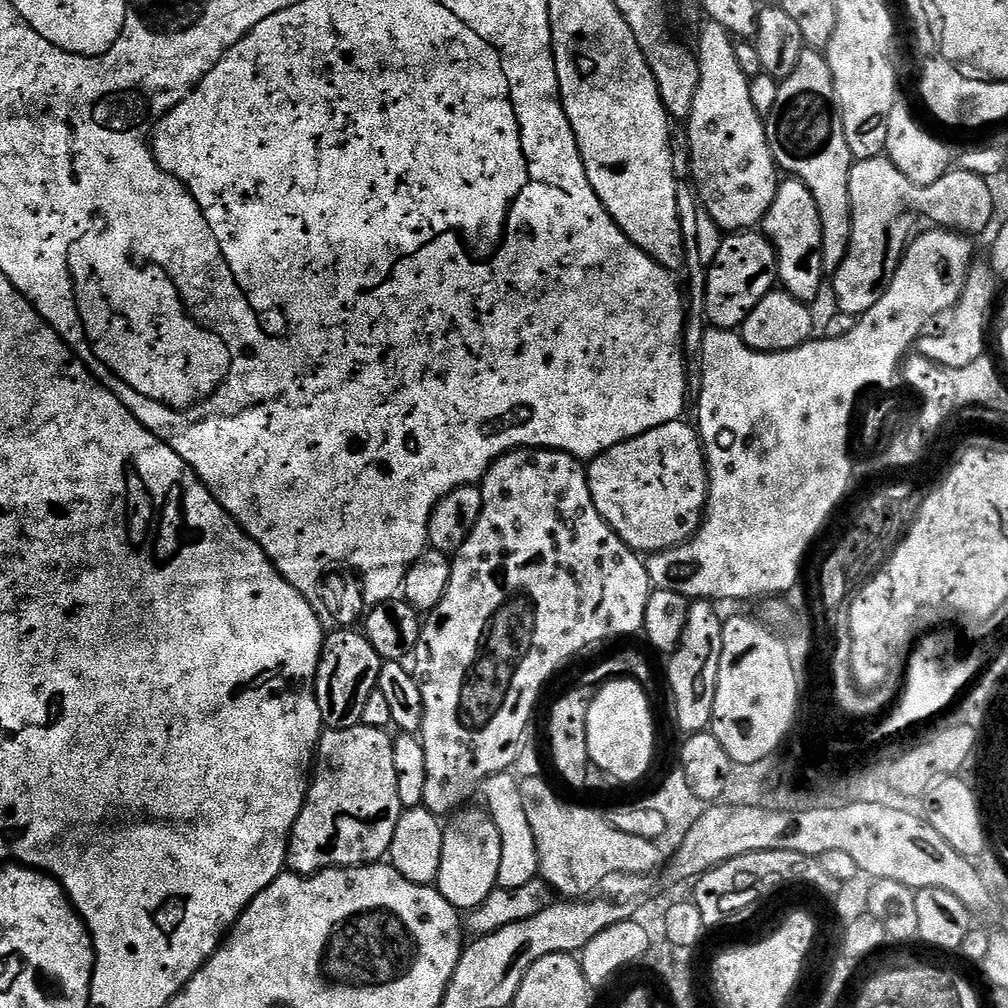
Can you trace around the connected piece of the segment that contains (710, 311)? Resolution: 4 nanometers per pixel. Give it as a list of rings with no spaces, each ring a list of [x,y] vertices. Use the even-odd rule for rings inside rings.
[[[763,231],[727,233],[706,272],[708,281],[704,287],[704,310],[707,323],[714,328],[739,329],[750,310],[754,310],[754,306],[758,306],[758,302],[762,302],[762,298],[777,287],[777,270],[776,248]]]

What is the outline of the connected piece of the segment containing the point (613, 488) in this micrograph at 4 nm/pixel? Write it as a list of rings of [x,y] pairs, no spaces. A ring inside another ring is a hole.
[[[681,418],[666,422],[666,426],[646,430],[646,434],[606,450],[587,465],[590,498],[594,498],[598,514],[602,514],[618,538],[622,538],[622,542],[637,554],[677,548],[695,536],[703,521],[708,507],[708,463],[704,460],[704,443],[700,440],[699,431],[686,421]]]

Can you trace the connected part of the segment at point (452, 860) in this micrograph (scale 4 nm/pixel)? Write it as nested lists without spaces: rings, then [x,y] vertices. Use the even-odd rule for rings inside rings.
[[[472,807],[457,811],[443,825],[442,862],[435,882],[446,902],[458,910],[478,908],[497,889],[498,866],[502,866],[502,834],[498,834],[498,826],[494,826],[487,811]]]

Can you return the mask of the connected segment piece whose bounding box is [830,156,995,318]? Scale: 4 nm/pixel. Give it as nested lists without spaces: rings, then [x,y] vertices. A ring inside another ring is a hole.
[[[875,156],[869,160],[856,160],[850,174],[850,198],[852,199],[850,250],[842,266],[838,266],[838,270],[830,276],[830,288],[832,284],[832,292],[836,295],[837,305],[835,307],[841,312],[859,318],[866,315],[874,306],[878,306],[878,298],[886,294],[898,270],[900,259],[904,257],[904,250],[913,239],[912,227],[915,226],[919,216],[933,220],[931,222],[933,225],[961,234],[984,232],[988,227],[991,229],[994,224],[992,216],[995,198],[993,193],[993,185],[978,174],[949,170],[945,176],[938,178],[938,182],[923,188],[910,182],[910,178],[906,178],[906,174],[902,174],[902,170],[898,170],[898,166],[894,166],[892,161],[884,156]]]

